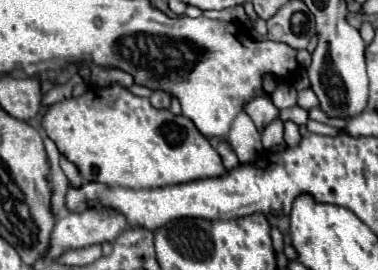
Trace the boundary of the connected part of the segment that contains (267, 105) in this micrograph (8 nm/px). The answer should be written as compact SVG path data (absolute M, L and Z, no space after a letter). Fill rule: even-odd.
M260 94L260 96L252 98L250 102L246 102L244 112L254 120L258 130L262 130L268 122L278 118L278 114L280 114L280 110L274 106L274 102L268 94Z

